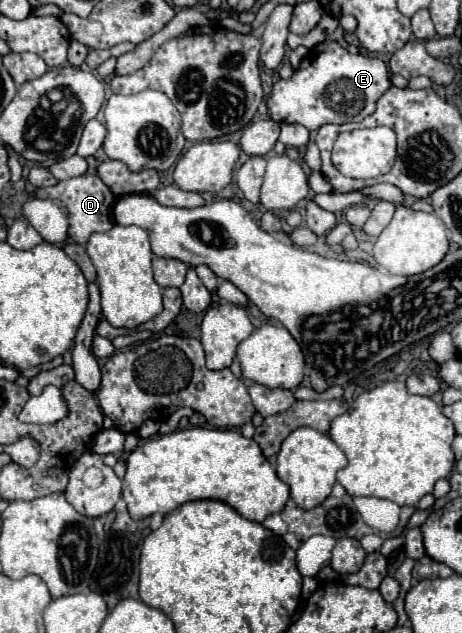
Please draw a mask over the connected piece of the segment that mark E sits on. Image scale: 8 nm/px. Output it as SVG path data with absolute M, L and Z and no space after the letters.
M325 41L317 47L313 47L301 61L299 69L293 73L293 77L289 79L279 79L277 83L273 83L271 95L267 97L267 109L273 121L277 123L299 123L303 127L307 127L309 131L319 129L321 125L327 123L361 123L365 117L369 117L375 109L377 99L391 87L389 81L389 67L377 59L377 57L369 57L369 55L351 55L345 47L341 47L337 41Z

